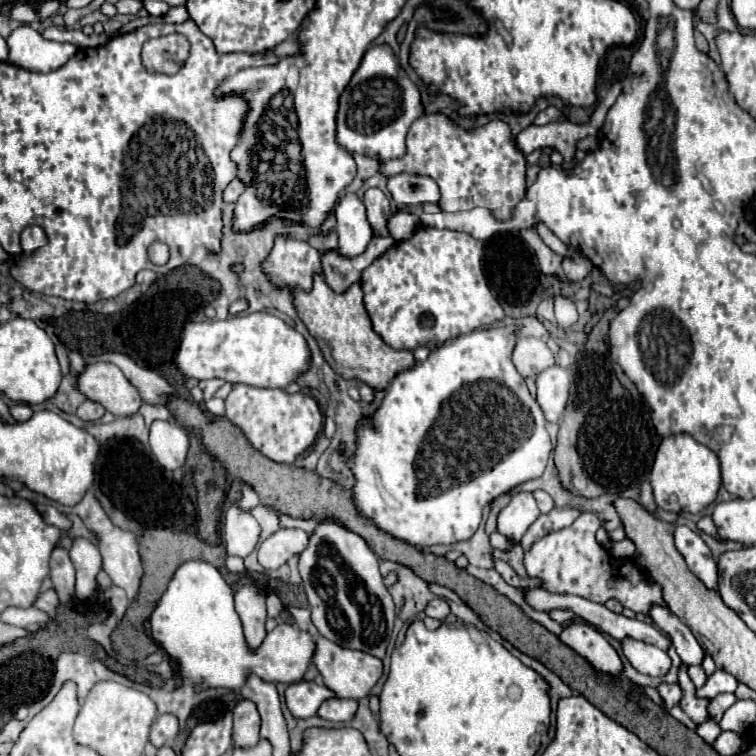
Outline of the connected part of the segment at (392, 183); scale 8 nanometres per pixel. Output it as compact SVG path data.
M400 173L388 179L388 191L398 205L424 205L438 203L440 191L432 177Z

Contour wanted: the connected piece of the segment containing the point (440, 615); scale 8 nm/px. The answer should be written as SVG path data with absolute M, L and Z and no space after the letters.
M432 599L428 605L426 605L426 609L424 609L424 613L428 615L428 617L434 617L434 619L440 619L440 621L444 621L448 615L450 615L450 607L448 607L448 603L444 601L444 599Z

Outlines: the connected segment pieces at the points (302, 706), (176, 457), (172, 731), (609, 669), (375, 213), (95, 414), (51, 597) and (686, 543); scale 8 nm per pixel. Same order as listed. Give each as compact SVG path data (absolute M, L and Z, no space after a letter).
M314 681L292 683L284 693L286 707L296 719L308 719L316 715L316 711L320 709L320 703L324 703L330 697L334 697L334 693L324 685L316 685Z
M154 421L150 427L150 447L164 469L176 471L186 463L190 443L182 427L168 421Z
M160 715L150 731L150 741L154 747L162 747L170 743L178 735L178 721L174 715Z
M576 621L564 627L560 639L572 647L582 659L588 659L596 671L604 671L612 677L620 677L622 673L622 657L618 651L604 639L596 629L592 629L584 621Z
M368 189L368 191L364 193L364 199L362 199L362 201L364 201L364 205L366 205L368 221L370 221L372 229L374 229L378 235L388 235L386 223L388 223L388 217L392 215L388 197L386 197L380 189Z
M86 399L86 401L78 407L76 415L78 415L82 421L98 421L98 419L104 415L104 407L102 407L100 403L94 403L94 401L88 401L88 399Z
M48 589L46 593L38 595L34 607L42 609L42 611L46 611L46 613L50 613L50 615L54 615L54 611L56 611L56 607L58 607L58 595L56 595L56 591L54 591L54 589Z
M678 525L676 533L676 549L682 553L682 557L688 563L688 569L708 587L708 589L716 589L716 579L718 579L718 569L716 569L716 561L710 555L710 549L706 547L706 543L688 527Z

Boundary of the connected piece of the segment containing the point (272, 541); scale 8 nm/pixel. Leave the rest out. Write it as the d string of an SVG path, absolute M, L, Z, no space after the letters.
M280 529L260 543L258 561L266 569L278 569L290 557L298 555L308 543L308 537L302 529Z

